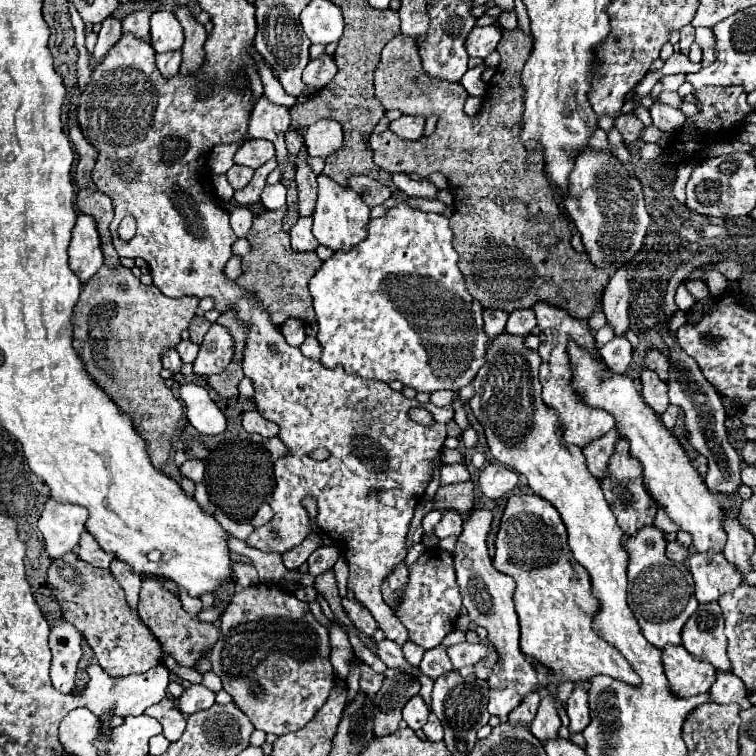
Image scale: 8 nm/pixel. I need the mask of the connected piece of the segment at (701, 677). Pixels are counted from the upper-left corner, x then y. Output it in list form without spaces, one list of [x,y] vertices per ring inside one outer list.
[[[670,646],[662,650],[664,670],[668,678],[668,688],[678,698],[690,698],[706,694],[716,680],[716,670],[710,664],[694,660],[690,652],[682,646]]]

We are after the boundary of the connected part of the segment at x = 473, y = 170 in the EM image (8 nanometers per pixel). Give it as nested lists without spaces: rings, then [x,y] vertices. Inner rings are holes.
[[[518,28],[502,32],[502,40],[498,44],[500,64],[496,66],[494,76],[488,82],[488,92],[484,96],[480,112],[476,116],[468,116],[464,112],[464,102],[468,98],[466,88],[462,84],[450,84],[446,80],[430,80],[420,64],[414,40],[406,40],[406,36],[398,34],[382,50],[382,58],[374,74],[376,96],[388,110],[398,108],[403,114],[424,118],[430,118],[434,114],[438,118],[438,124],[434,134],[416,142],[402,140],[390,130],[372,134],[370,148],[374,150],[374,162],[386,172],[416,172],[422,178],[428,178],[434,172],[446,176],[450,194],[454,196],[454,214],[450,218],[450,228],[454,232],[454,250],[460,256],[458,266],[464,274],[468,292],[484,308],[514,312],[532,308],[538,302],[548,302],[550,306],[564,308],[574,318],[586,320],[596,306],[596,292],[602,292],[608,276],[604,272],[598,272],[590,264],[588,256],[578,254],[570,246],[568,220],[562,216],[550,184],[542,180],[542,156],[534,156],[534,160],[526,164],[526,148],[522,148],[522,140],[518,140],[518,116],[522,116],[520,72],[526,56],[530,54],[530,48],[532,36],[522,34]]]

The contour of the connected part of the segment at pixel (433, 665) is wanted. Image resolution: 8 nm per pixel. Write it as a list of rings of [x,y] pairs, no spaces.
[[[440,644],[432,650],[426,650],[424,654],[424,660],[420,662],[420,668],[426,676],[430,676],[432,680],[436,680],[440,674],[452,670],[452,664],[450,664],[450,658],[446,656],[446,648]]]

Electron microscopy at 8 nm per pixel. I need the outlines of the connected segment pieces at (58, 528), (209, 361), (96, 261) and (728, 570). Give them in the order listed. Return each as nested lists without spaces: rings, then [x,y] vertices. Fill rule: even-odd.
[[[52,498],[46,502],[38,520],[38,528],[46,542],[46,554],[52,560],[60,560],[78,548],[80,536],[86,530],[86,518],[88,514],[82,506],[58,504]]]
[[[212,324],[208,334],[200,344],[198,358],[194,362],[194,374],[212,376],[222,372],[234,356],[234,338],[228,328]]]
[[[82,212],[78,214],[76,226],[72,230],[68,256],[70,256],[70,268],[82,282],[88,282],[100,270],[102,246],[100,246],[96,220],[92,216]]]
[[[692,554],[688,558],[688,566],[694,578],[696,598],[700,604],[716,602],[722,594],[732,592],[742,584],[742,576],[738,576],[736,568],[722,554]]]

